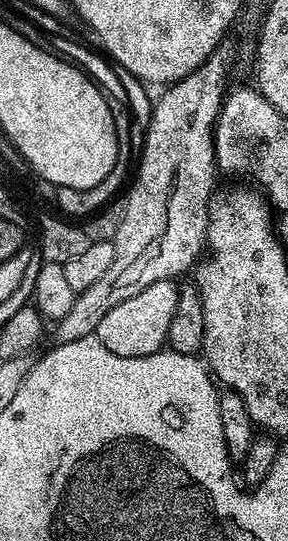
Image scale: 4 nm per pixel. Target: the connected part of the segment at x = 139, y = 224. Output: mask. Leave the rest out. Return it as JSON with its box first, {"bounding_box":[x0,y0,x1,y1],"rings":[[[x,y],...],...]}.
{"bounding_box":[53,42,233,344],"rings":[[[222,42],[204,65],[192,75],[169,84],[163,90],[166,92],[153,100],[146,144],[136,163],[139,175],[135,174],[129,184],[126,208],[118,232],[112,235],[112,265],[96,285],[75,294],[71,311],[53,324],[55,344],[80,341],[95,334],[108,309],[116,309],[120,301],[136,297],[140,289],[148,289],[156,281],[177,280],[177,275],[199,262],[206,245],[208,212],[215,194],[214,124],[228,91],[226,70],[233,59],[229,42]]]}

